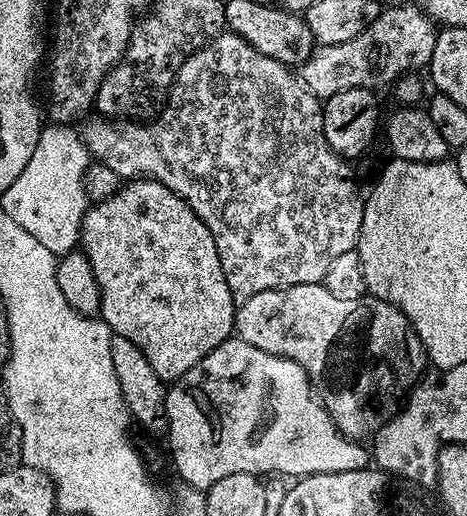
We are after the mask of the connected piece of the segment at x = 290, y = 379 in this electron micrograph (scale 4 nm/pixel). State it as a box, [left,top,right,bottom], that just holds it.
[165,338,370,490]

